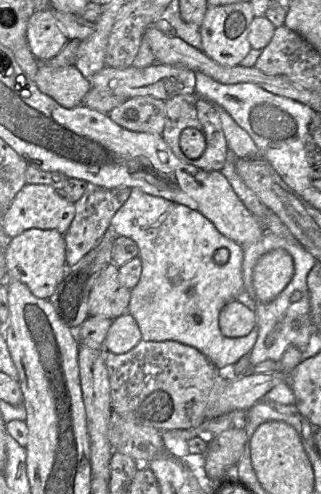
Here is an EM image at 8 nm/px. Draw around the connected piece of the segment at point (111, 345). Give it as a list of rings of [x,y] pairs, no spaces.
[[[129,313],[115,318],[107,332],[103,349],[114,354],[124,354],[142,340],[136,320]]]

